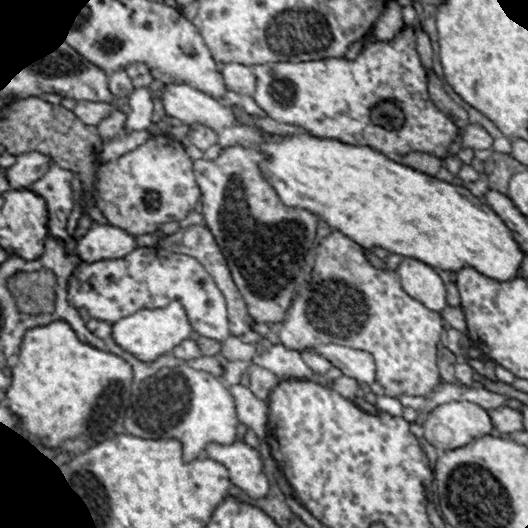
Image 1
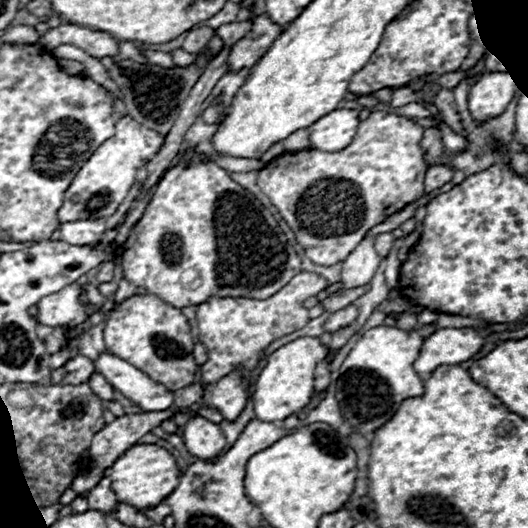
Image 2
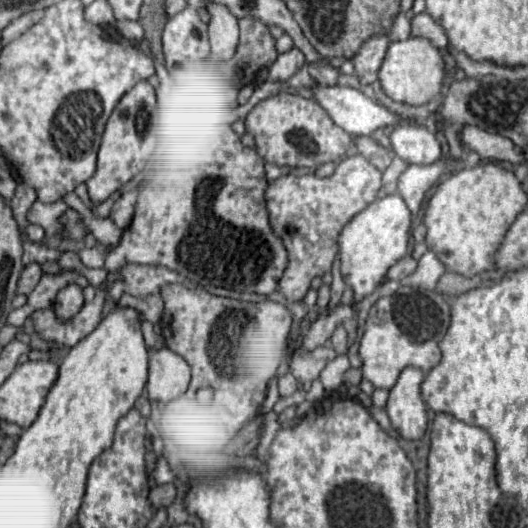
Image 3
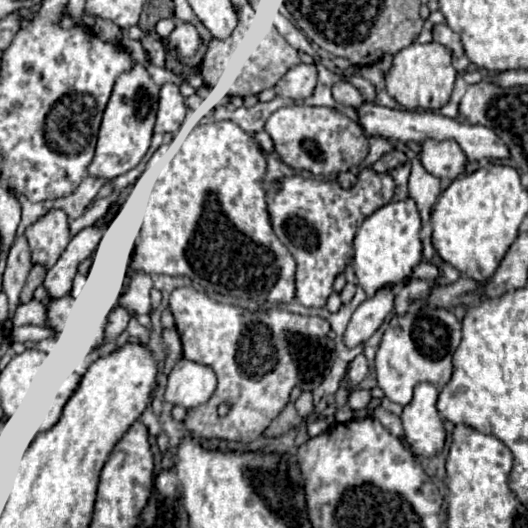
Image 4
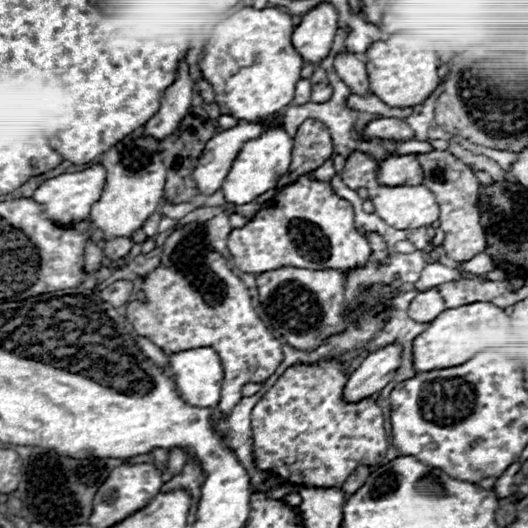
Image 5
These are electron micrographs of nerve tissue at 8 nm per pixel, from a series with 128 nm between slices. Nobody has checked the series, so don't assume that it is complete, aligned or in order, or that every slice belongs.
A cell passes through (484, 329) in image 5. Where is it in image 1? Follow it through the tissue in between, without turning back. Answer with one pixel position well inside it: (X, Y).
(332, 98)

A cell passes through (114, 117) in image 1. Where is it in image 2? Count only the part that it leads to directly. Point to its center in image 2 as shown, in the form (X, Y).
(100, 385)

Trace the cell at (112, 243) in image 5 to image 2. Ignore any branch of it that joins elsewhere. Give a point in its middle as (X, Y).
(338, 319)

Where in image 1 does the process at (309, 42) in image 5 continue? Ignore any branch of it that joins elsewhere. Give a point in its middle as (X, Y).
(103, 241)

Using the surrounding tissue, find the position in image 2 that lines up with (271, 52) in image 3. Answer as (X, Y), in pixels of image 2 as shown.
(71, 352)

